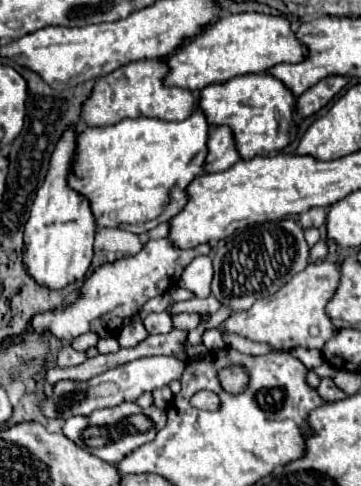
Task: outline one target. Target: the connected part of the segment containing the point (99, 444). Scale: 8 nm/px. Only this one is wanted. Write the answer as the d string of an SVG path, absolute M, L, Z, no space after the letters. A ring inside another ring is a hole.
M123 402L119 406L107 408L107 410L95 410L89 416L73 416L65 422L63 426L63 434L73 440L79 448L95 454L97 458L101 458L107 464L117 464L121 458L125 458L129 452L133 452L135 448L139 448L145 442L151 442L155 438L155 434L165 426L167 422L167 414L165 410L157 408L157 406L149 406L149 408L139 408L135 402ZM135 414L143 414L145 418L151 420L151 428L149 430L137 430L133 424L129 424L129 418Z

